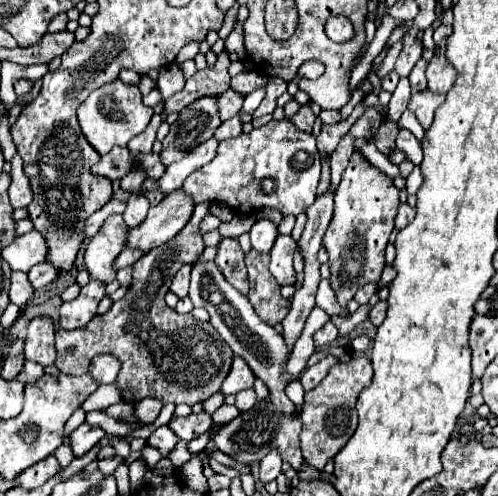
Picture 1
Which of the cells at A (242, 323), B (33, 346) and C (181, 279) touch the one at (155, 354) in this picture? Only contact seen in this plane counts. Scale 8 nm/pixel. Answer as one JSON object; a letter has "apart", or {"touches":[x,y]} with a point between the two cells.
{"A":{"touches":[221,338]},"B":{"touches":[54,346]},"C":{"touches":[176,273]}}

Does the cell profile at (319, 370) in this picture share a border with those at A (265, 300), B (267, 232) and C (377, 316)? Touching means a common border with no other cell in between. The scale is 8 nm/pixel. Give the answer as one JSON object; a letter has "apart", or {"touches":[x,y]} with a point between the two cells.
{"A":"apart","B":"apart","C":"apart"}

